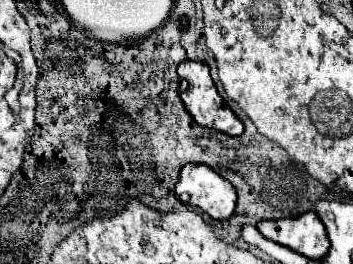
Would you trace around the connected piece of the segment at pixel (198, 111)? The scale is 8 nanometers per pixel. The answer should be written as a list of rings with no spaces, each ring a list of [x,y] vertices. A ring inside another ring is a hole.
[[[183,61],[177,69],[179,75],[179,95],[189,111],[189,115],[195,119],[195,123],[203,125],[203,127],[211,127],[217,129],[221,133],[227,135],[241,135],[243,133],[243,123],[241,119],[229,109],[229,105],[223,101],[223,97],[217,93],[217,87],[209,75],[209,67],[205,63],[197,63],[197,61]]]

